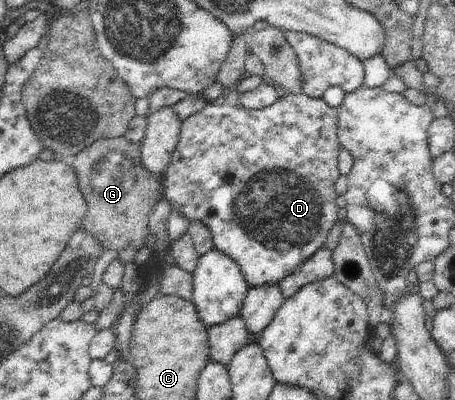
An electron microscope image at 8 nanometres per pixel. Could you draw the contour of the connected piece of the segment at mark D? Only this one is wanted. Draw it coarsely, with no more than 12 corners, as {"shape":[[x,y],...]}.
{"shape":[[205,104],[161,197],[249,287],[341,216],[338,109]]}

